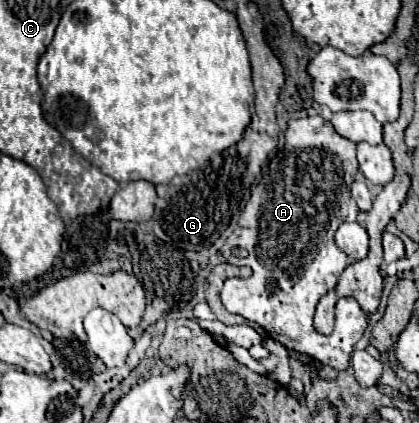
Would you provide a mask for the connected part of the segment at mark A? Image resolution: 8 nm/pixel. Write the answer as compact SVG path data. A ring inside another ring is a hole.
M320 115L304 117L304 119L290 119L288 129L284 133L284 161L272 169L272 175L264 177L264 183L260 187L252 189L252 197L242 209L238 227L234 229L232 237L226 239L220 253L226 257L232 265L248 265L252 267L252 277L248 279L226 279L222 287L222 305L236 315L242 315L244 319L250 319L258 323L264 331L268 331L268 337L282 343L286 349L294 349L298 353L304 353L312 359L322 361L324 365L330 365L338 371L348 369L350 365L350 353L354 345L360 341L366 325L368 315L358 307L354 297L342 297L336 303L336 325L332 335L314 335L314 309L322 295L326 291L334 289L338 285L338 279L342 271L354 263L344 251L338 249L334 243L334 237L324 237L324 233L336 233L340 223L344 221L356 221L360 209L356 203L352 203L350 197L350 185L354 183L354 175L358 171L356 161L356 145L344 137L340 137L332 123L326 121ZM232 247L244 247L248 251L246 259L238 259L232 255Z

